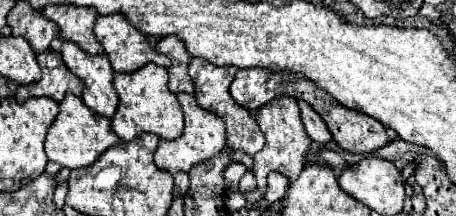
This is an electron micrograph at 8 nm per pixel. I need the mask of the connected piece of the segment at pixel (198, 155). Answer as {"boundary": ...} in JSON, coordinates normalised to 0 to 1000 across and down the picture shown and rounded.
{"boundary":[[[395,435],[390,444],[395,463],[395,491],[399,491],[399,519],[404,519],[404,620],[386,648],[351,648],[346,667],[346,694],[338,704],[338,759],[351,778],[351,787],[364,787],[373,806],[386,806],[386,796],[412,796],[425,759],[439,759],[474,713],[482,713],[482,694],[496,676],[496,620],[491,620],[491,565],[439,500],[425,463],[421,435]]]}

